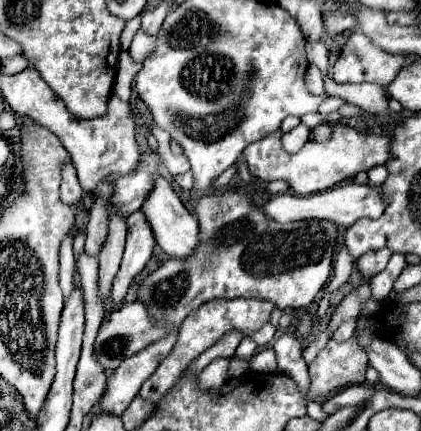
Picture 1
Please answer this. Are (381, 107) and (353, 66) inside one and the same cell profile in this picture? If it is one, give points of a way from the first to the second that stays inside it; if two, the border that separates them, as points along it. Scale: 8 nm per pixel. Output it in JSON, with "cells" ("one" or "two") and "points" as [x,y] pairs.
{"cells":"two","points":[[329,75],[331,78],[333,78],[333,81],[335,81],[335,83],[359,84],[369,82],[376,83],[380,86],[385,87]]}

